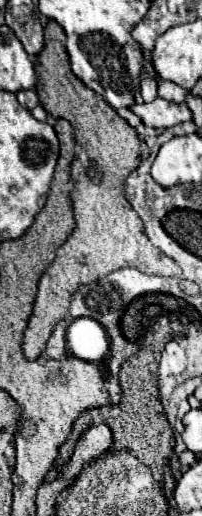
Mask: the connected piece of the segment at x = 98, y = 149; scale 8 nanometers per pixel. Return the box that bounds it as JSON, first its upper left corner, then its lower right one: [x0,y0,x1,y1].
[23,21,181,361]

